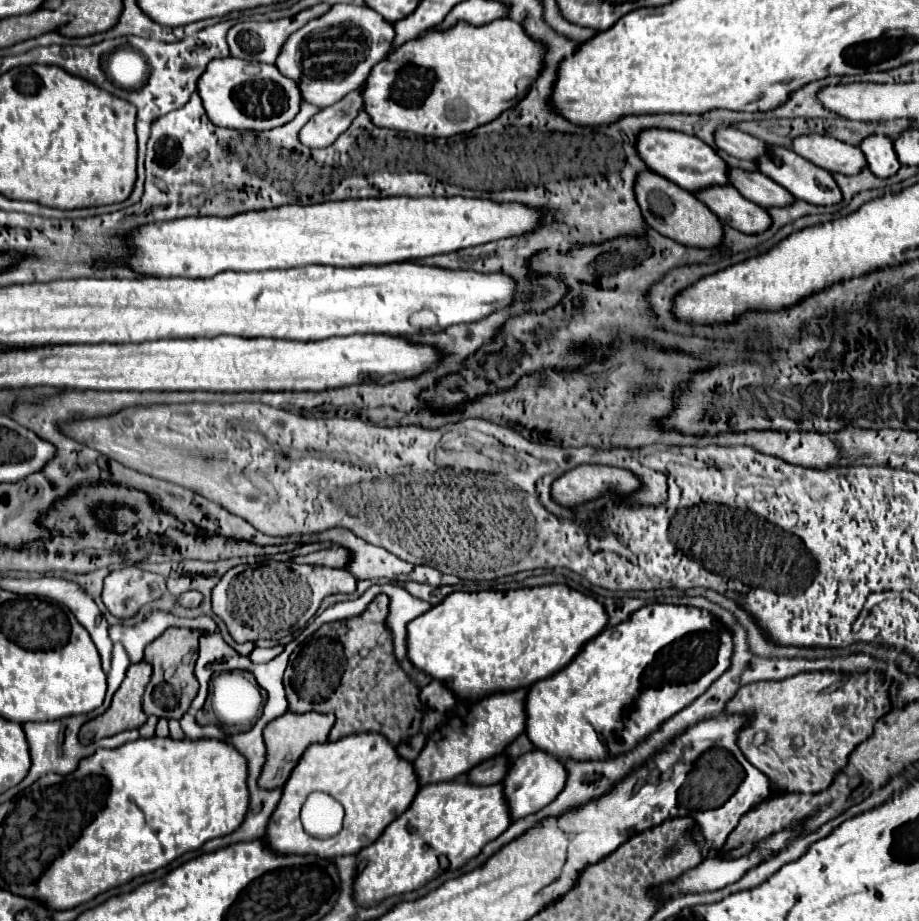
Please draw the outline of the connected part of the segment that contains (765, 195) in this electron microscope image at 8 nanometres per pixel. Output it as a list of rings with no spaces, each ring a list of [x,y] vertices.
[[[730,170],[730,184],[750,202],[772,208],[772,206],[790,206],[794,204],[794,196],[782,188],[778,182],[768,178],[762,172],[744,172],[744,170]]]

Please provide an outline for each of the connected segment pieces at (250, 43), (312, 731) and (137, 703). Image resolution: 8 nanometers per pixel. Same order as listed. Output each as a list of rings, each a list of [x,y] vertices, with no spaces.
[[[316,4],[308,10],[302,10],[300,14],[296,14],[294,18],[282,18],[282,20],[274,20],[274,22],[240,22],[236,26],[230,28],[228,32],[228,46],[230,46],[230,54],[234,58],[242,58],[248,62],[266,62],[266,64],[274,64],[286,38],[290,38],[298,28],[302,28],[306,22],[326,14],[330,8],[330,4]]]
[[[284,714],[282,718],[276,718],[264,728],[264,742],[266,742],[266,764],[260,772],[258,786],[264,790],[274,790],[282,788],[284,782],[288,780],[292,768],[298,764],[300,756],[306,752],[308,746],[312,744],[322,744],[328,740],[328,732],[334,726],[334,716],[332,714]]]
[[[138,662],[138,664],[132,664],[128,670],[126,670],[126,678],[120,686],[120,690],[114,694],[112,698],[112,704],[110,708],[98,716],[98,718],[92,718],[90,722],[86,722],[80,730],[80,742],[82,744],[92,744],[100,738],[108,738],[108,736],[114,736],[114,734],[120,734],[124,730],[134,730],[134,728],[140,728],[144,722],[146,722],[146,714],[142,712],[142,694],[144,694],[144,688],[146,684],[150,682],[150,674],[152,674],[152,666],[146,664],[146,662]]]

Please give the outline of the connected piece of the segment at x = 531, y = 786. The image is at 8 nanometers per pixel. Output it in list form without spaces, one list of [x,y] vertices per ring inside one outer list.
[[[542,750],[526,752],[518,758],[510,758],[508,772],[504,776],[504,798],[512,820],[526,818],[528,814],[536,814],[544,806],[548,806],[564,788],[566,784],[566,768],[556,758],[550,758],[550,754],[542,754]]]

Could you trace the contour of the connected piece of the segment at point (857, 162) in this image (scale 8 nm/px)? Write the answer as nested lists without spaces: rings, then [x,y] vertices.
[[[810,134],[796,138],[792,150],[832,174],[856,176],[866,166],[866,158],[860,148],[844,144],[830,136]]]

